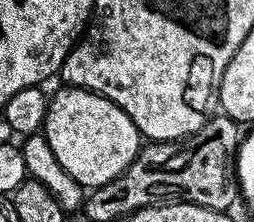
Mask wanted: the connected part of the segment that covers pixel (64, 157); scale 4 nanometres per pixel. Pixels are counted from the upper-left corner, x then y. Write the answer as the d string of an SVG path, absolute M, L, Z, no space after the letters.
M59 86L55 93L52 91L41 134L49 142L49 150L53 150L65 174L87 190L113 182L113 178L120 176L135 161L141 147L139 131L129 114L109 98L87 88Z

